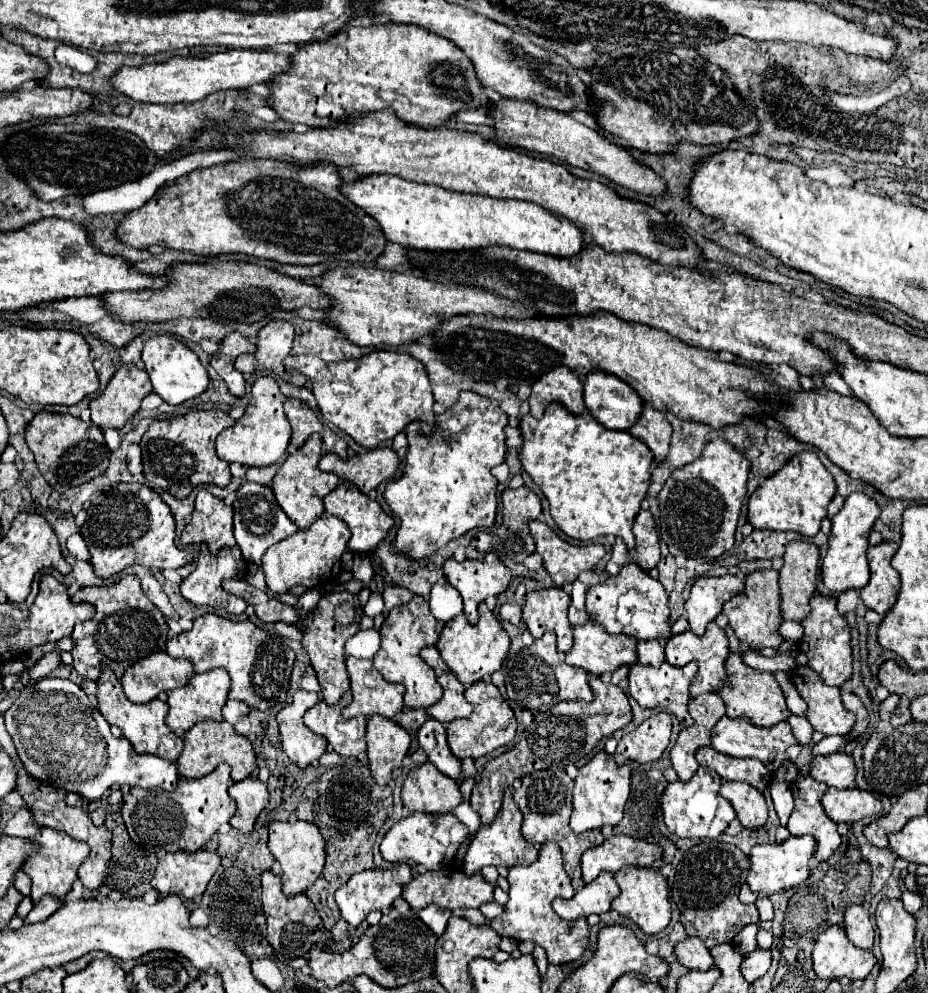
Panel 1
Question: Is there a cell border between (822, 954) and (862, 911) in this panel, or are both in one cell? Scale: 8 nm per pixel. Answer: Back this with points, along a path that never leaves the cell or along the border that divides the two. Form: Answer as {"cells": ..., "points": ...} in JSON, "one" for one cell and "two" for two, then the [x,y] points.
{"cells":"two","points":[[843,925],[844,930],[846,931],[847,939],[850,942],[852,942],[852,944],[854,944],[856,948],[872,951]]}

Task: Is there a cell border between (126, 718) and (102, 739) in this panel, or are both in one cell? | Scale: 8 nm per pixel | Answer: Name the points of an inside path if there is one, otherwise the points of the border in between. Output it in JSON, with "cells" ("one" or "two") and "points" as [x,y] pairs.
{"cells":"two","points":[[95,697],[97,711],[100,712],[100,714],[104,716],[104,718],[108,721],[108,724],[111,725]]}

